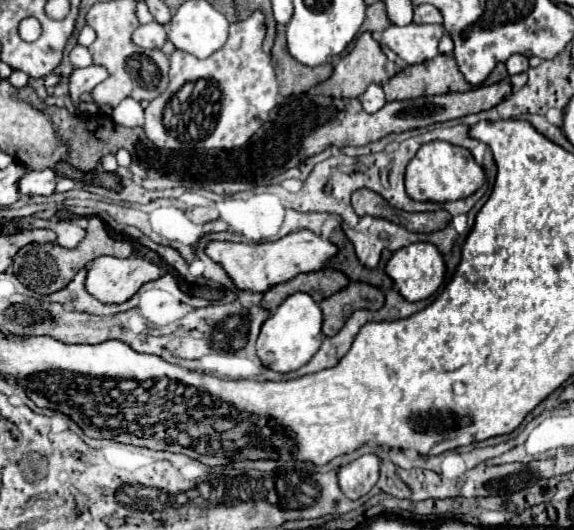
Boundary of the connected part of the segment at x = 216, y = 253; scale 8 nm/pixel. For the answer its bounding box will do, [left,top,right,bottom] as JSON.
[205,230,339,292]

